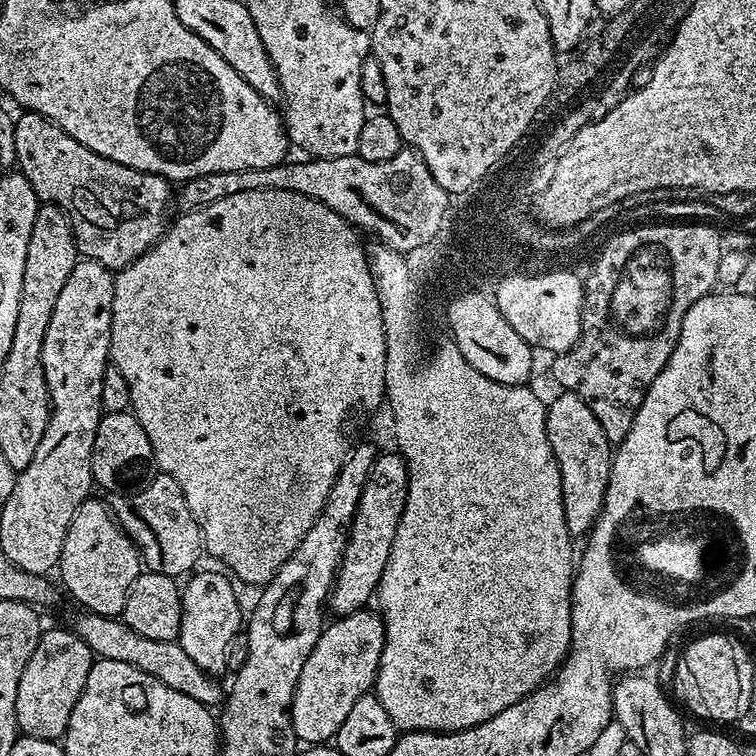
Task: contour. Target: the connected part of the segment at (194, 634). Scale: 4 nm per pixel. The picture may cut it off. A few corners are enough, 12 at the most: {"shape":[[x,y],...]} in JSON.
{"shape":[[223,571],[183,585],[178,643],[210,676],[228,672],[242,632],[240,600]]}

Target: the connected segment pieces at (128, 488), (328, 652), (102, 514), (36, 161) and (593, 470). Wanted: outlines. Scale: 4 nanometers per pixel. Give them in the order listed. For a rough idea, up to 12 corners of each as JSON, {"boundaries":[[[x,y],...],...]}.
{"boundaries":[[[130,410],[104,412],[93,485],[111,494],[154,479],[154,450]],[[375,611],[333,619],[292,699],[301,745],[327,745],[373,691]],[[89,498],[66,530],[59,583],[120,618],[142,561],[109,505]],[[19,114],[16,168],[119,270],[160,241],[169,181]],[[561,391],[546,434],[568,533],[604,505],[614,448],[594,410]]]}

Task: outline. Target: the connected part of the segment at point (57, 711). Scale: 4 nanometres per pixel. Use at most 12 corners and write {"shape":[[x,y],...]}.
{"shape":[[75,631],[41,635],[18,682],[16,727],[59,741],[92,651]]}

